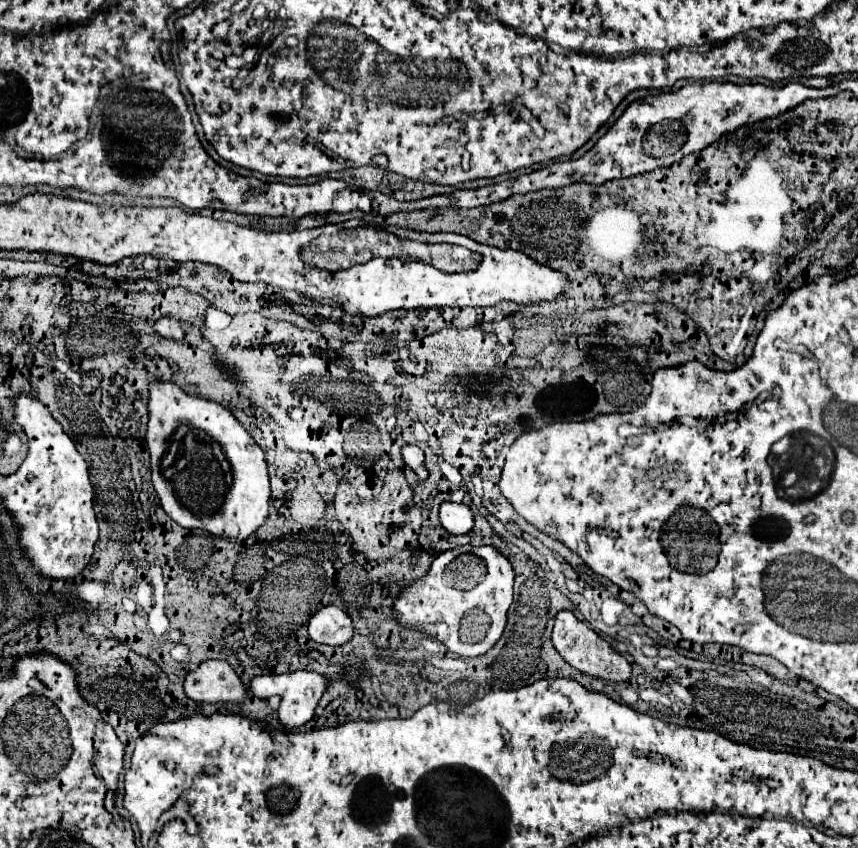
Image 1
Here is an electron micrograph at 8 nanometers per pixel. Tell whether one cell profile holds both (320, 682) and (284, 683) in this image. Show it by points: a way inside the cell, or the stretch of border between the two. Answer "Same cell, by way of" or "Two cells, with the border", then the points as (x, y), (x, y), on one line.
Same cell, by way of (302, 683)

